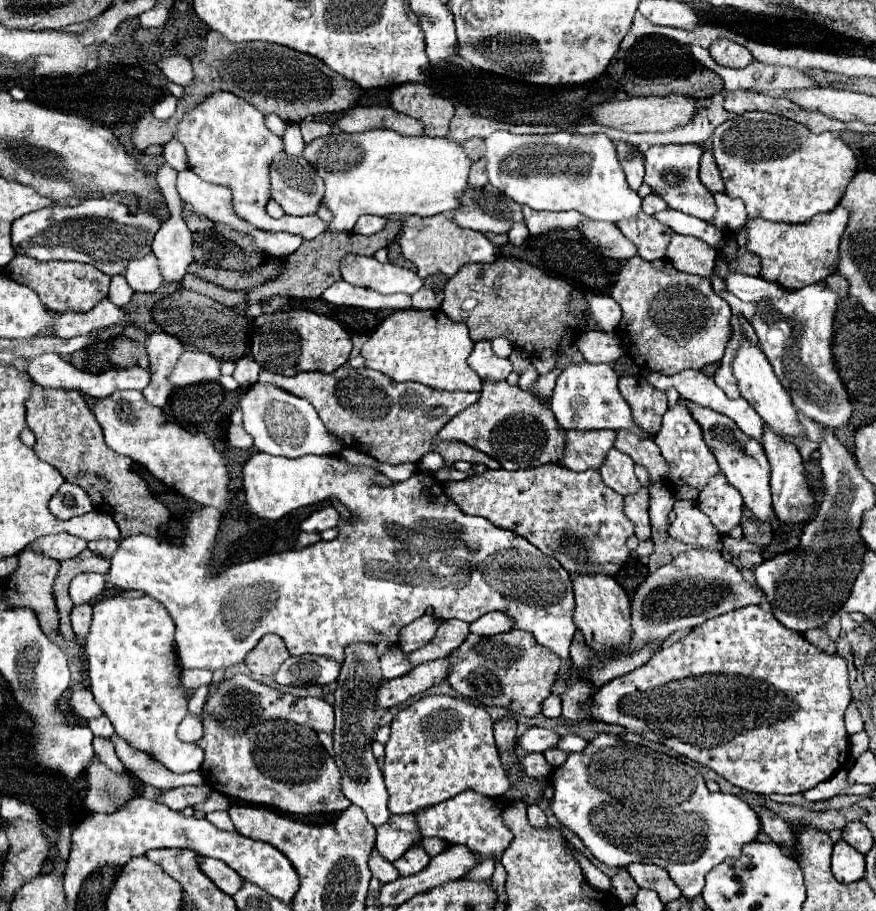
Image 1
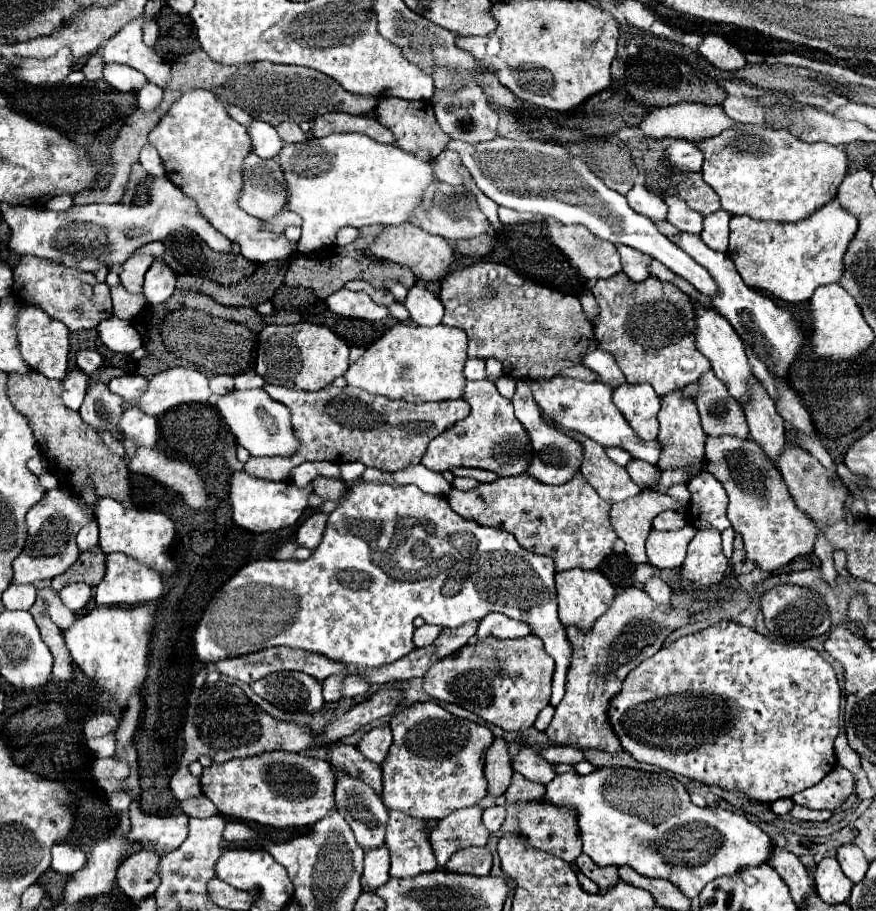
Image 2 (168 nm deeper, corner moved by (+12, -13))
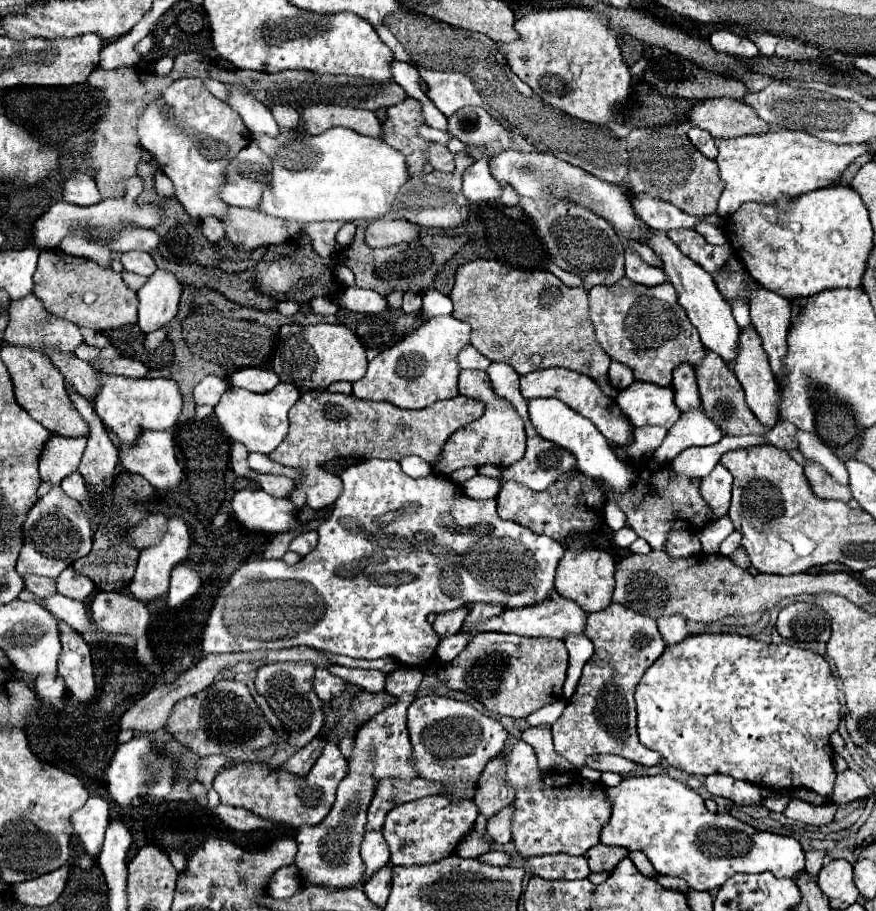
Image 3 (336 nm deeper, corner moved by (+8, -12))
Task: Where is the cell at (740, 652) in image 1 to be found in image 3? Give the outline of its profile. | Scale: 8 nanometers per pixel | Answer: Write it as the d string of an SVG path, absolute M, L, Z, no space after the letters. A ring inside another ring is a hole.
M734 632L724 634L696 634L684 638L680 644L668 646L664 654L644 672L642 680L636 686L636 710L638 710L638 738L640 744L658 752L670 766L694 774L694 776L710 776L710 774L728 774L738 780L746 780L756 786L764 786L776 792L790 792L798 788L814 790L822 796L828 796L834 786L834 750L830 744L830 736L838 730L840 724L840 700L836 678L832 676L830 664L812 650L794 648L790 644L766 644L752 636L740 636Z

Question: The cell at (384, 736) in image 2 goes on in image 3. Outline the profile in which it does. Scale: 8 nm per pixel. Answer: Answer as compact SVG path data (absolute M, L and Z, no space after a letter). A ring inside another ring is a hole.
M398 666L394 672L386 674L384 690L390 690L398 698L396 704L388 706L372 720L368 720L354 738L354 756L348 766L348 776L342 780L336 792L336 802L330 814L316 826L302 826L295 835L298 852L294 864L300 870L304 882L322 886L326 890L356 888L362 882L364 864L360 858L360 844L366 832L366 812L374 794L378 780L382 778L416 778L414 766L410 764L410 740L406 732L406 710L414 700L414 694L422 680L422 670L416 666Z

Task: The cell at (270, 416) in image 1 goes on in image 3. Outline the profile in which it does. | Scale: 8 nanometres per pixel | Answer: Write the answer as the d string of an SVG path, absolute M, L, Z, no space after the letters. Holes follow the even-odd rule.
M280 382L274 390L264 392L264 394L256 394L256 392L250 392L244 388L230 386L222 394L214 412L216 412L218 422L222 424L224 432L234 442L242 442L248 448L248 452L270 454L276 450L276 446L288 434L288 410L294 406L298 396L300 396L298 388L292 384L284 384L284 382Z

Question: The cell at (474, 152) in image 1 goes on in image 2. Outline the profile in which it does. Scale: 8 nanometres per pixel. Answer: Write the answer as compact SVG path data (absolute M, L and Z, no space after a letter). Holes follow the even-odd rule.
M444 149L434 161L432 161L432 167L434 167L434 177L438 181L444 181L444 183L450 183L450 185L462 185L462 177L458 175L458 167L460 167L460 157L458 153L450 151L450 149Z

